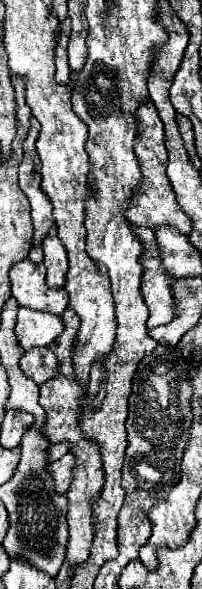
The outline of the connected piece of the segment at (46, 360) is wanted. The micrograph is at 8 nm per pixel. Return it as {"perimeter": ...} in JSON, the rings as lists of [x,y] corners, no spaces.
{"perimeter":[[[32,348],[20,358],[20,370],[36,384],[42,384],[58,376],[58,360],[48,348]]]}

